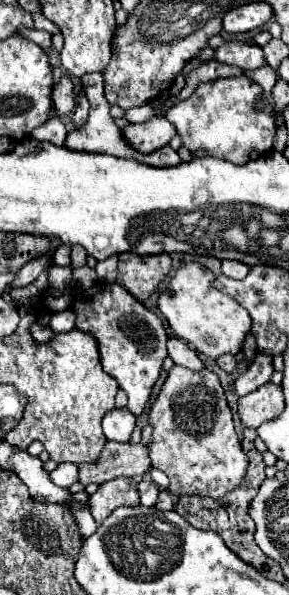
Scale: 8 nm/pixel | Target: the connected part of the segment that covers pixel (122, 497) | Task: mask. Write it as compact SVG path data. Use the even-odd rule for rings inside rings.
M112 479L98 487L94 495L90 495L90 513L98 523L102 523L114 509L124 505L138 505L138 489L134 479Z

